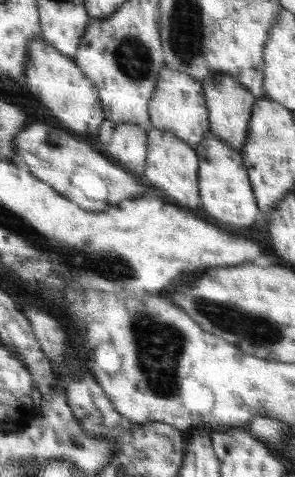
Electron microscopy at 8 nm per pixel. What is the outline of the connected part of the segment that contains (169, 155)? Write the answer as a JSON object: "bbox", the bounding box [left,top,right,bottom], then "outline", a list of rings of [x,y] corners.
{"bbox":[143,127,202,209],"outline":[[[154,127],[147,133],[147,147],[143,173],[148,183],[158,189],[168,201],[186,209],[198,209],[202,198],[199,194],[199,154],[196,150],[176,134]]]}

